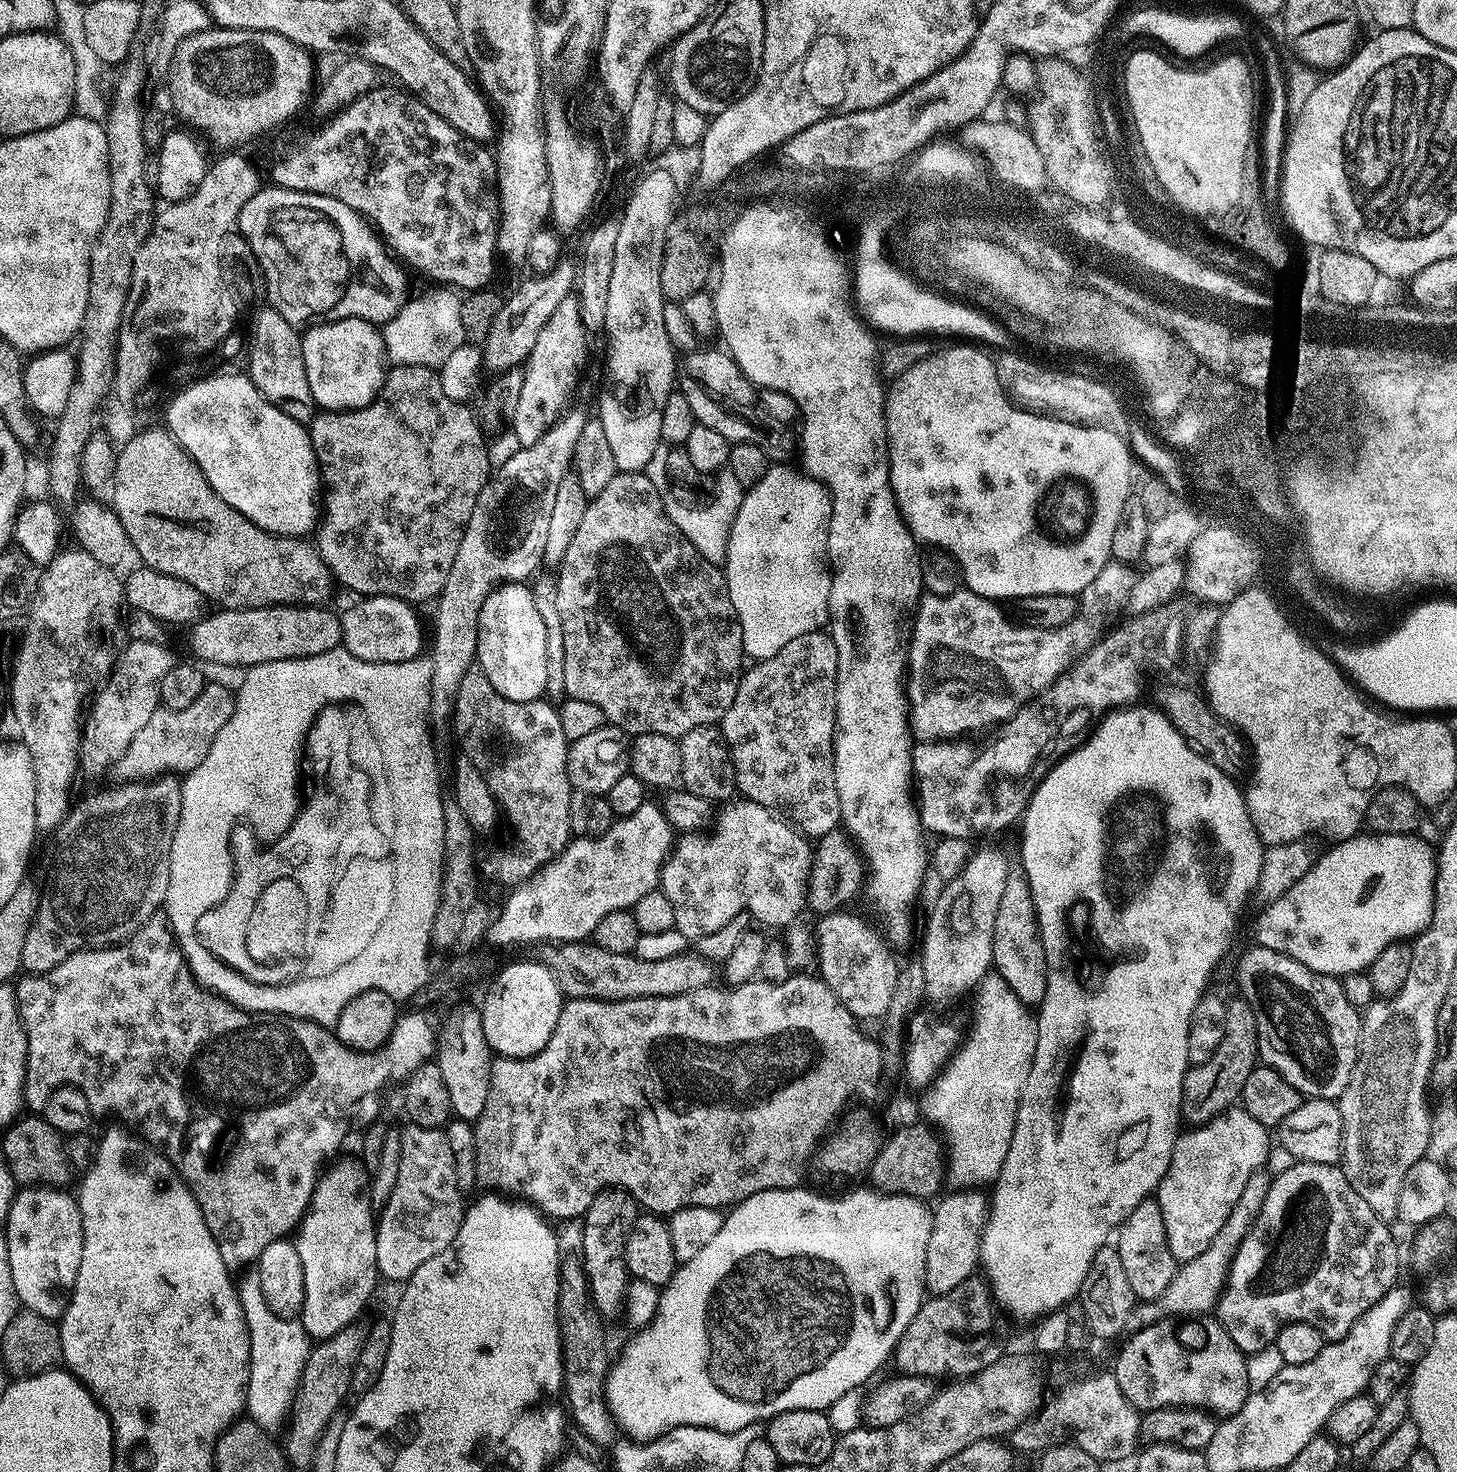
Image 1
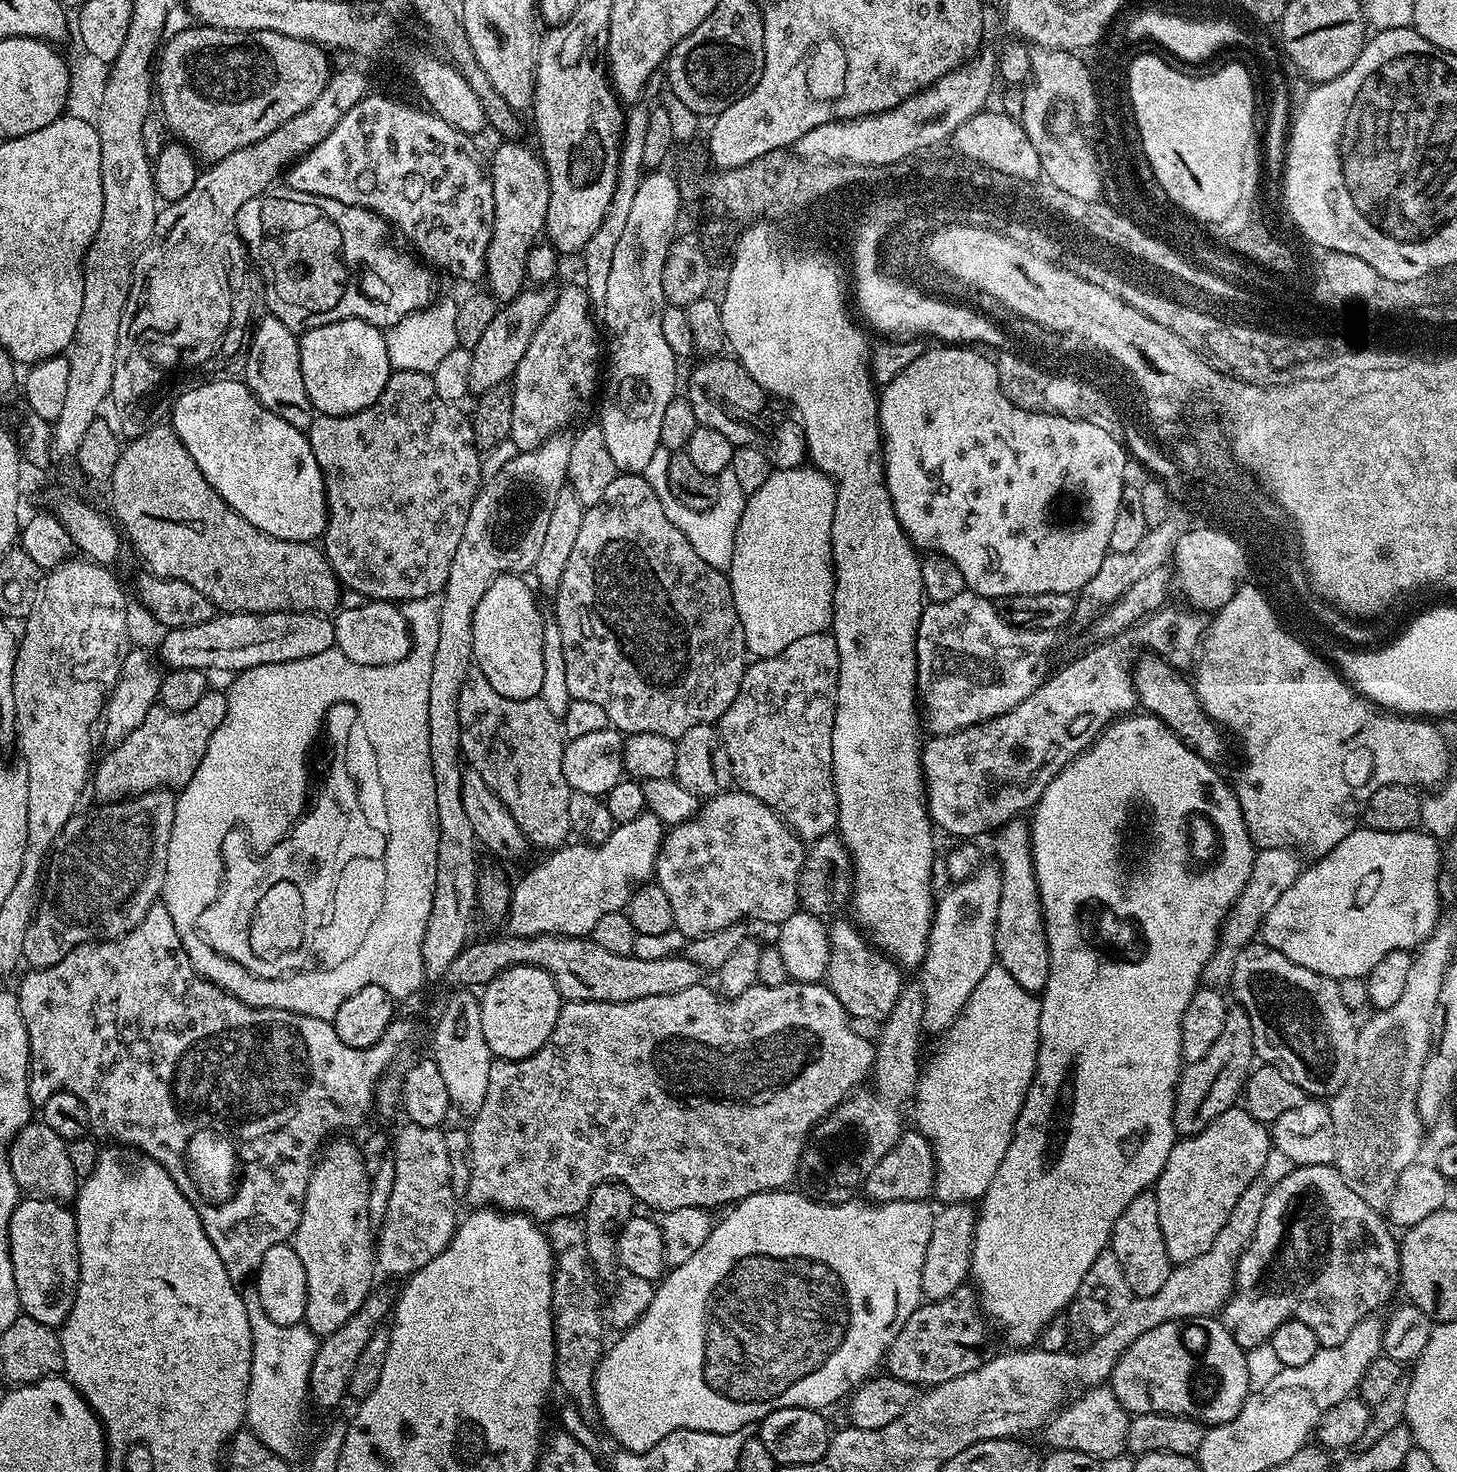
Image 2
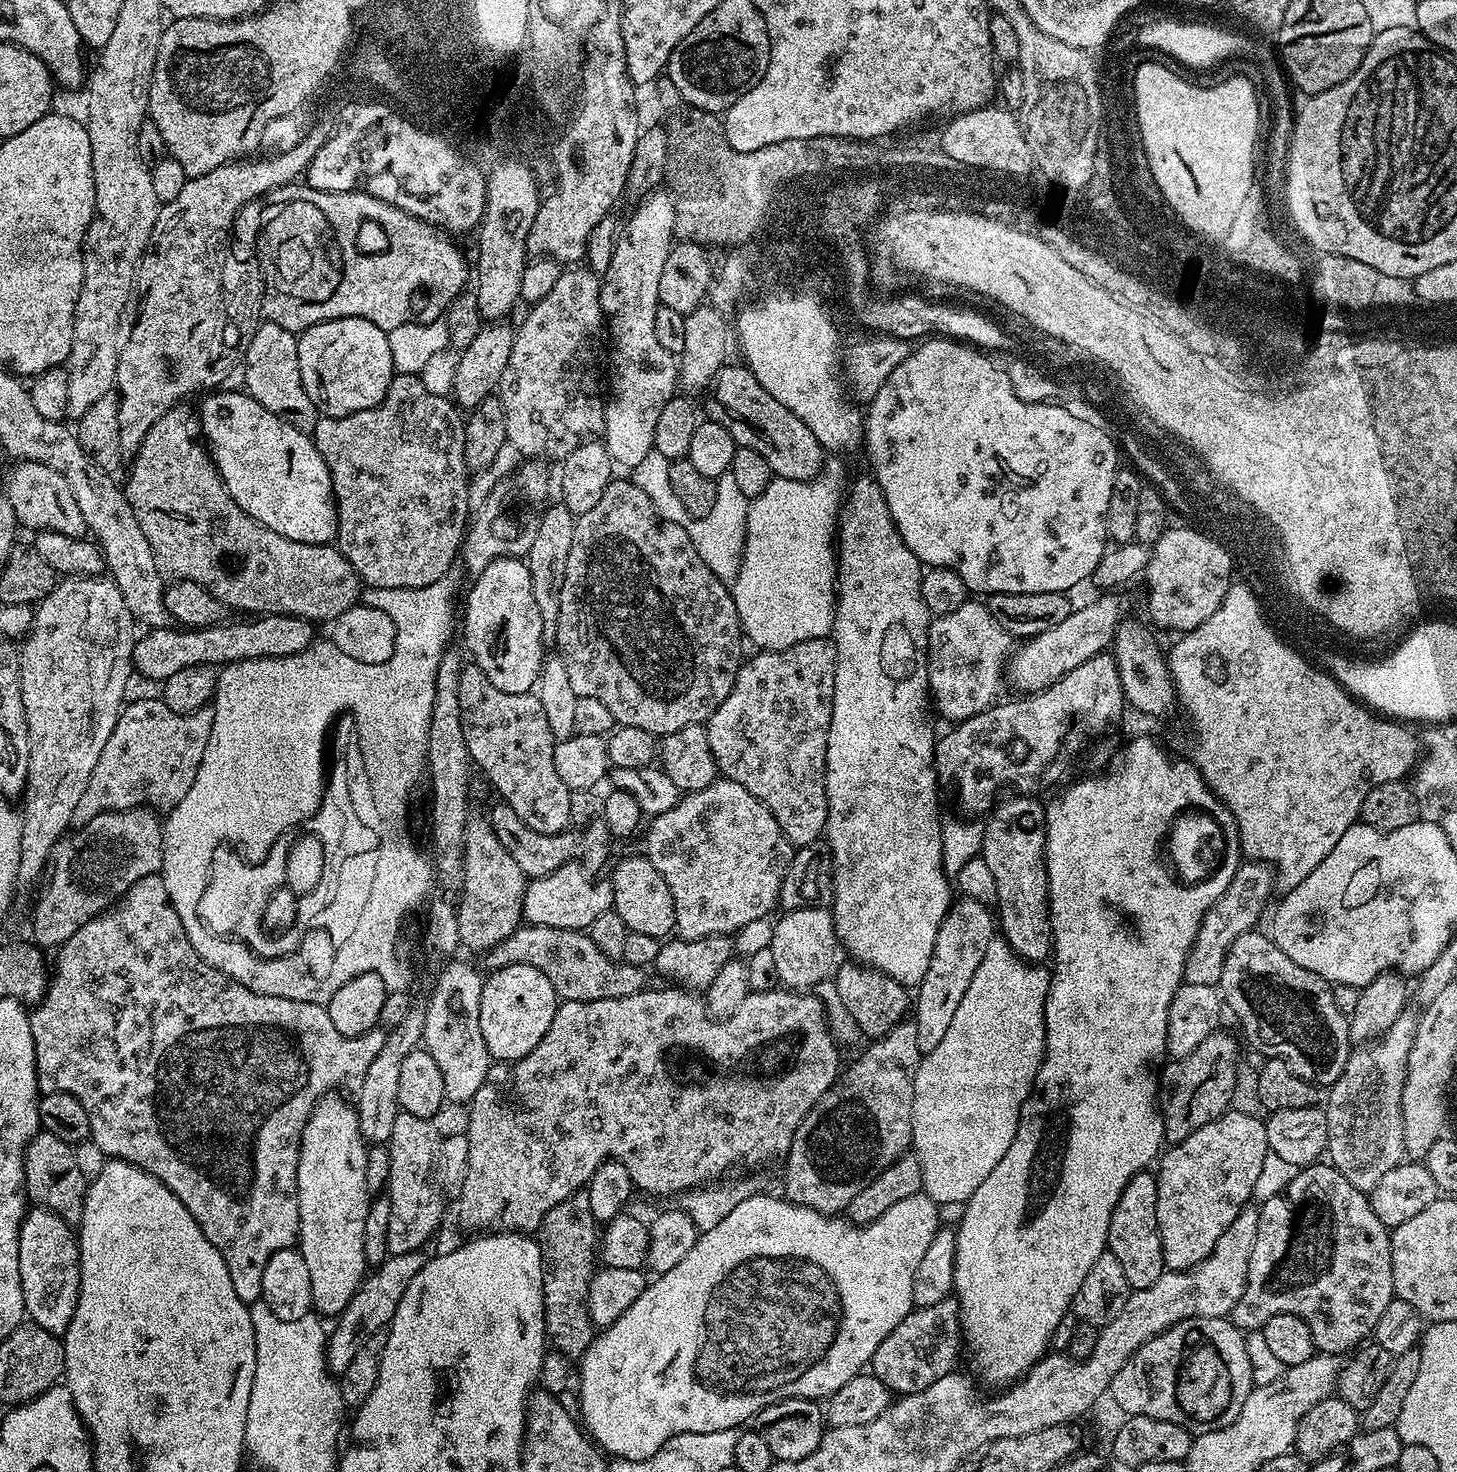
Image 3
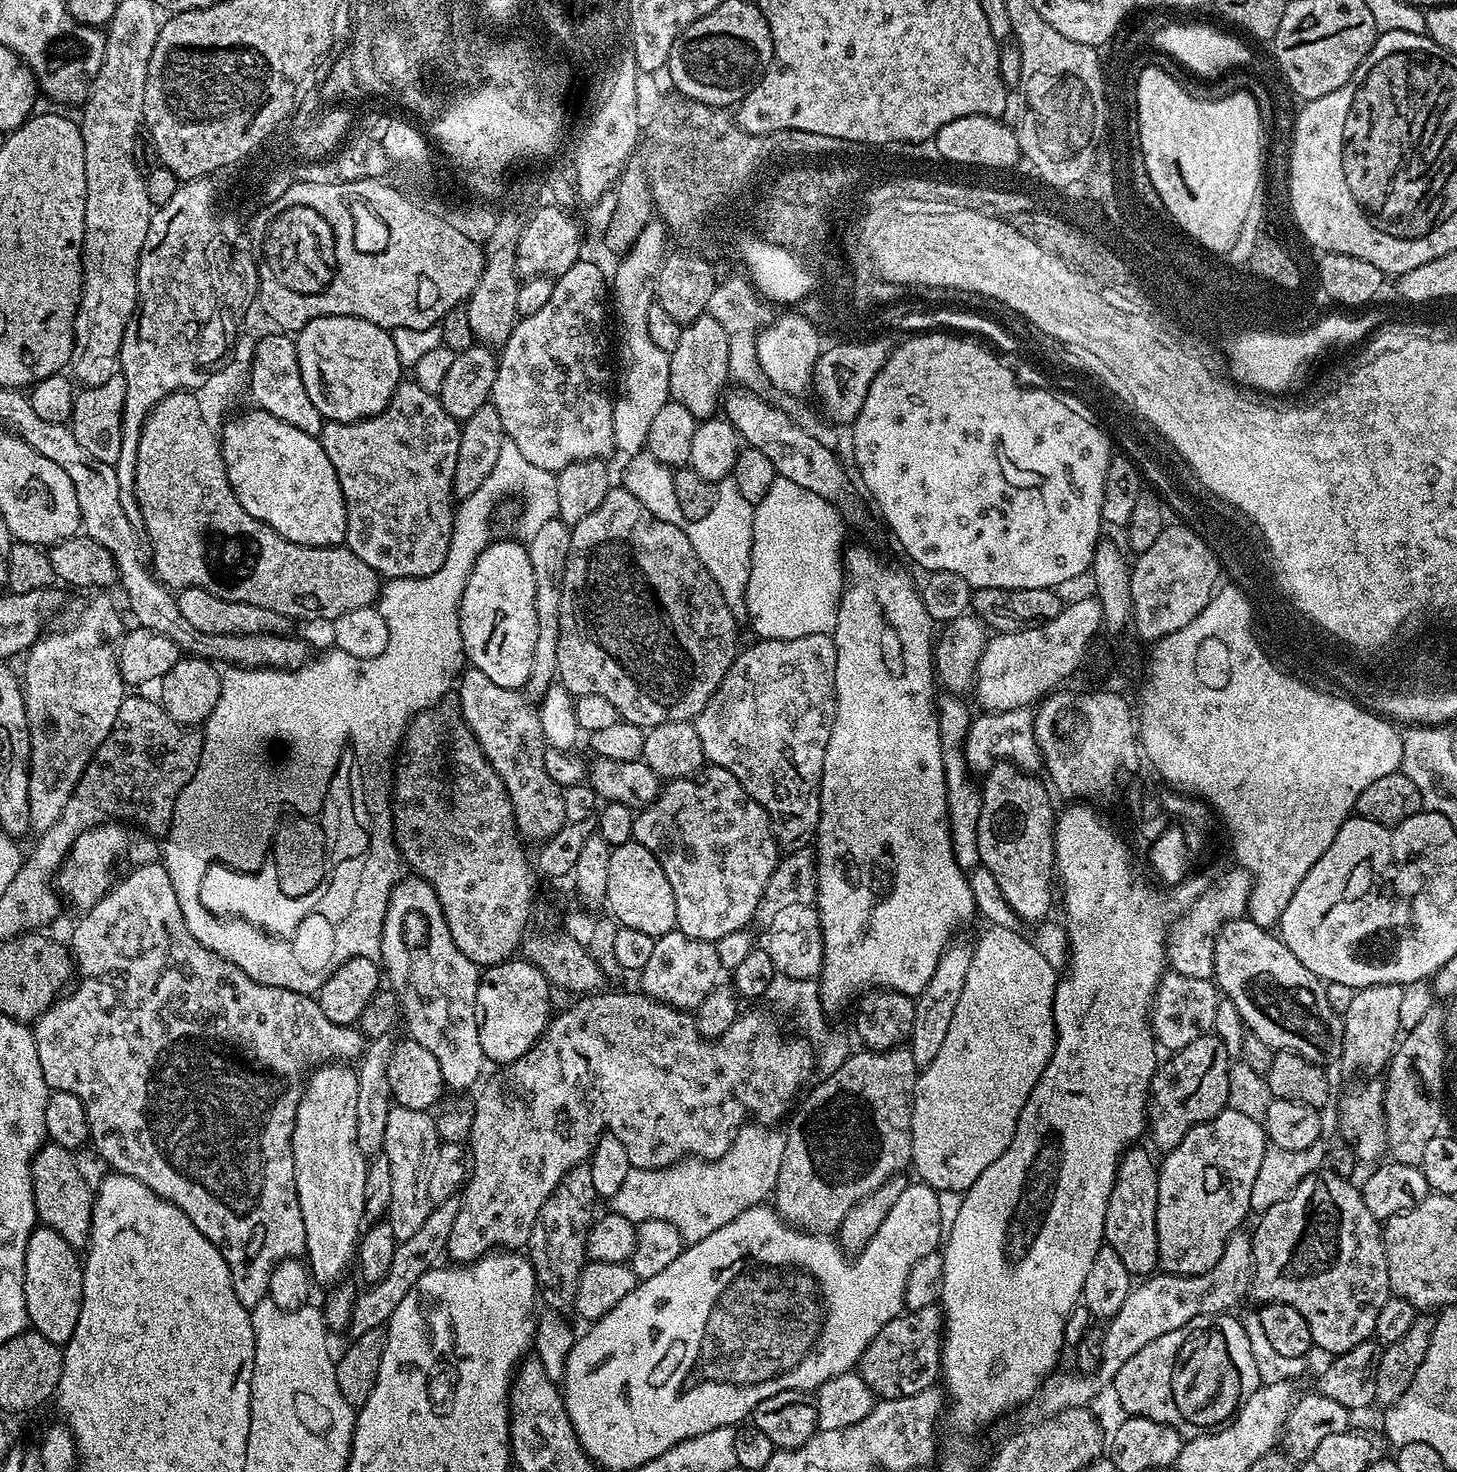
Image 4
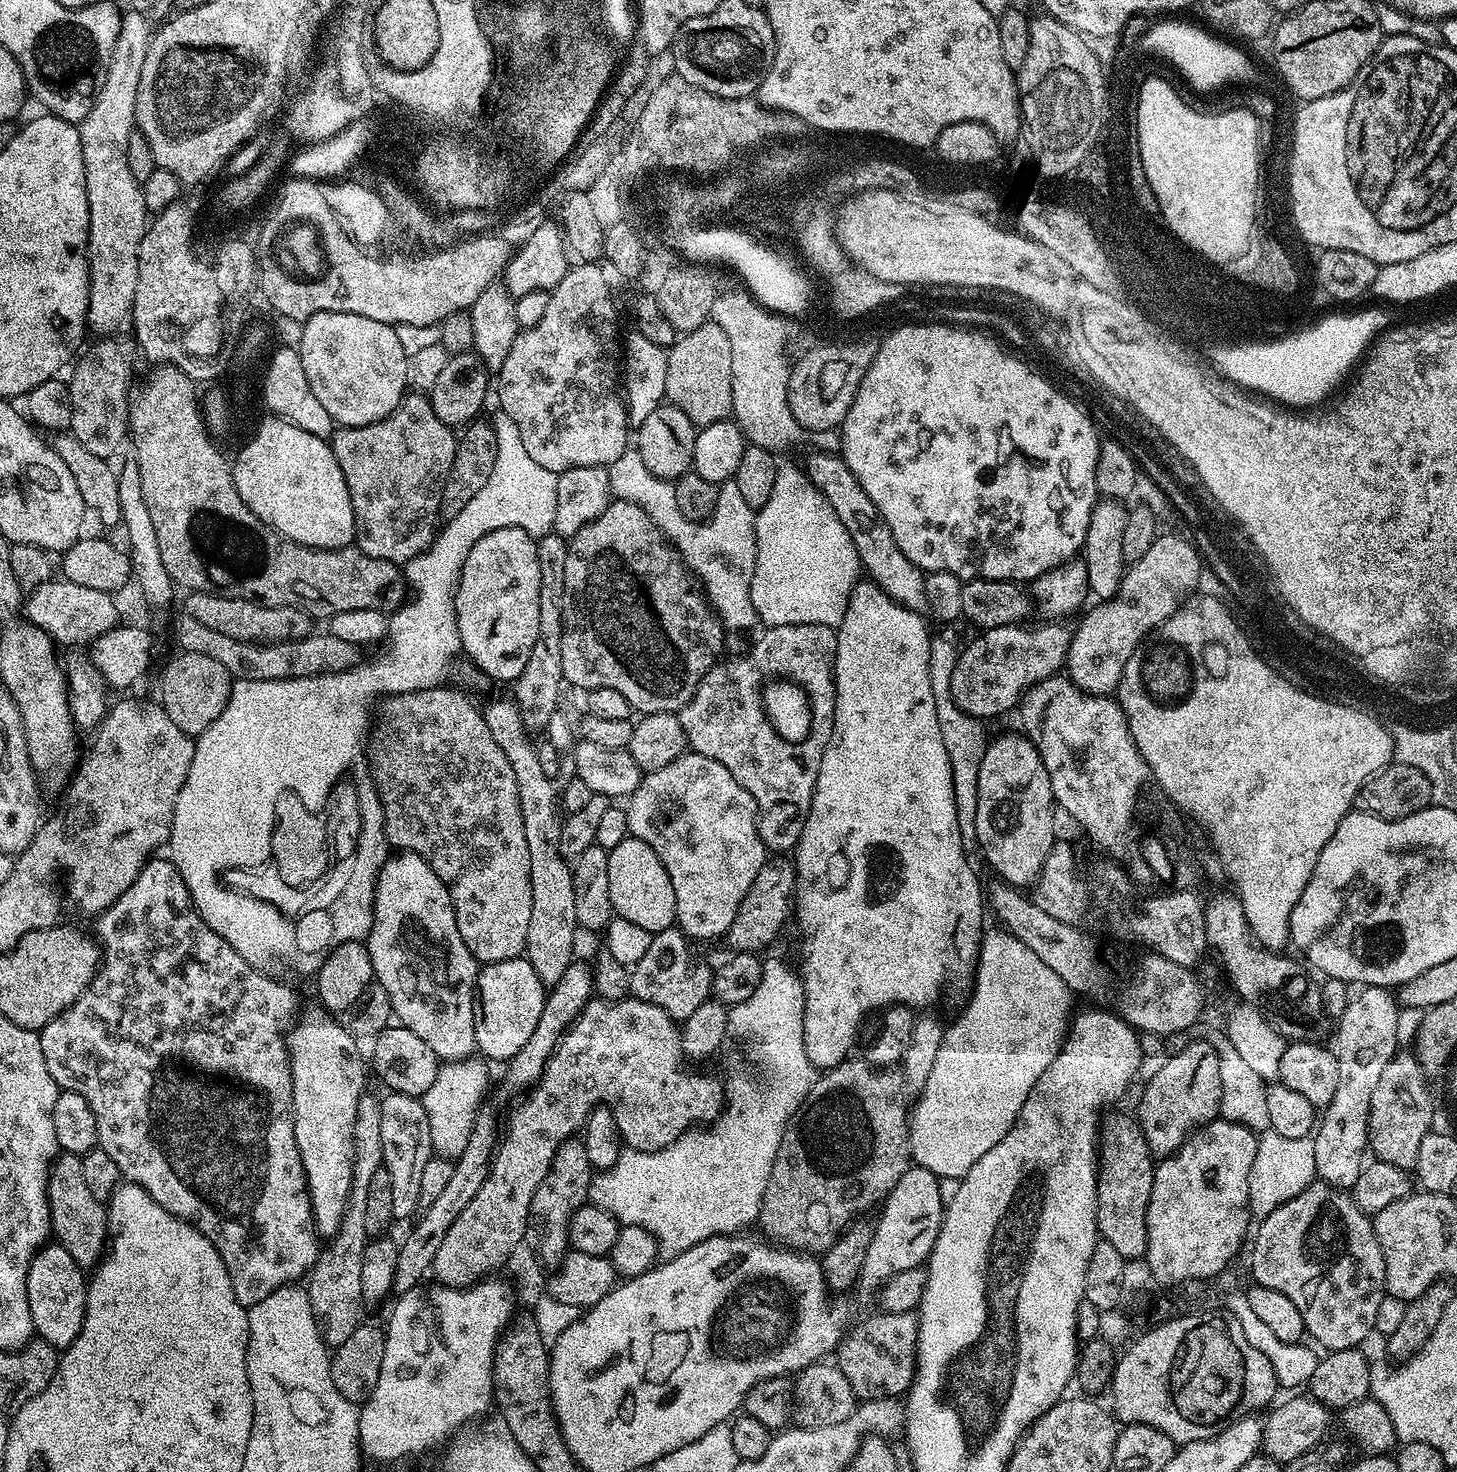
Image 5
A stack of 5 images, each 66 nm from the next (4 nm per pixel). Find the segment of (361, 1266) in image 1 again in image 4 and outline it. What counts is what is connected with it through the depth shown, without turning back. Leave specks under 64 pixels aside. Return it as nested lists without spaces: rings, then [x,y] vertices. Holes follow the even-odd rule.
[[[321,1063],[315,1069],[316,1073],[307,1077],[304,1093],[300,1099],[300,1106],[296,1121],[294,1122],[294,1134],[292,1135],[292,1149],[294,1150],[294,1178],[296,1179],[296,1193],[298,1194],[298,1206],[302,1210],[302,1226],[306,1226],[306,1246],[304,1251],[306,1253],[306,1264],[310,1269],[311,1279],[318,1285],[328,1284],[327,1286],[336,1286],[345,1279],[344,1271],[348,1267],[353,1267],[356,1260],[356,1249],[360,1242],[362,1235],[362,1227],[365,1223],[364,1218],[364,1203],[366,1202],[366,1174],[368,1173],[368,1160],[363,1150],[358,1146],[357,1135],[357,1097],[359,1078],[357,1076],[357,1069],[355,1067],[347,1068],[344,1064],[324,1064]]]

